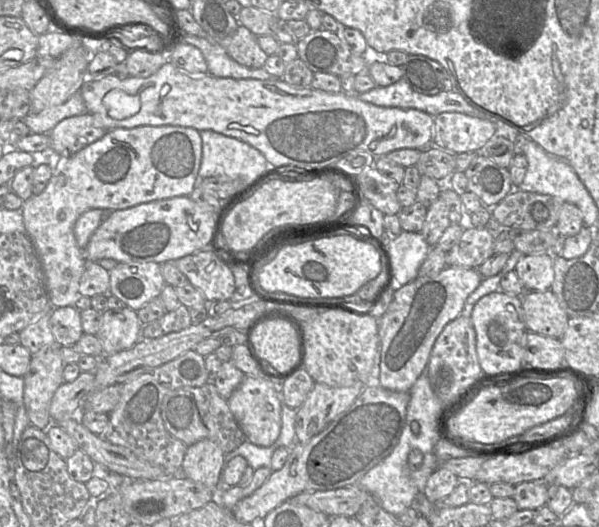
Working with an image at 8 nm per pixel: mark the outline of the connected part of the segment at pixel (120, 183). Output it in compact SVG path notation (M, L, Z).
M171 125L110 129L102 138L77 153L60 156L45 189L25 200L21 208L24 231L41 263L51 306L73 306L79 296L79 283L86 259L76 242L74 225L81 214L91 209L120 210L155 200L189 196L199 182L201 158L200 132L191 127Z

